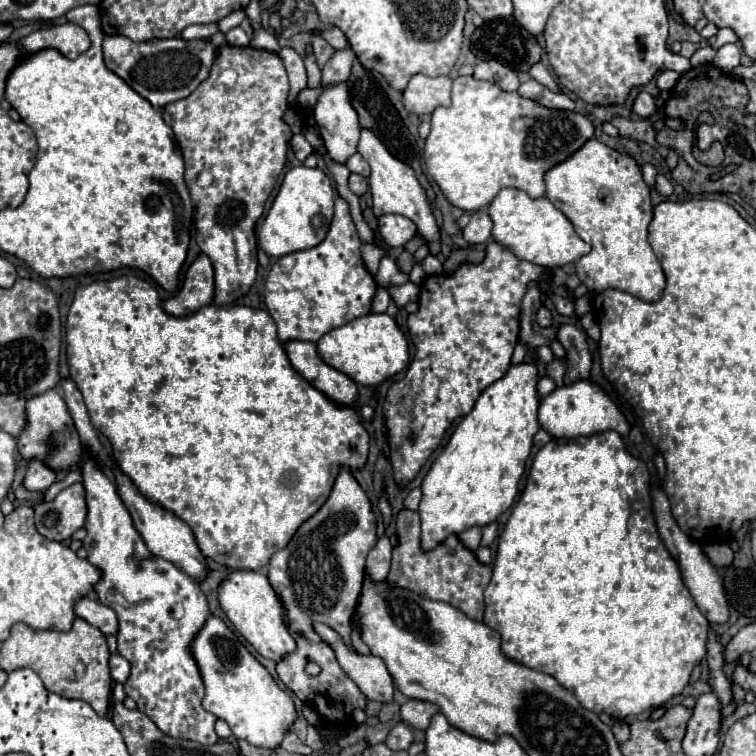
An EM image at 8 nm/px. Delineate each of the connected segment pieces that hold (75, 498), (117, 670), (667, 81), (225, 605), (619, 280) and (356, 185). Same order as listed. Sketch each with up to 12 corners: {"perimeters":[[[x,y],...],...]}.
{"perimeters":[[[82,483],[34,505],[36,531],[68,541],[84,521]],[[120,655],[110,657],[114,681],[126,683],[130,663]],[[664,71],[658,75],[658,87],[672,91],[680,73]],[[232,571],[218,601],[238,633],[280,661],[296,643],[260,571]],[[592,139],[544,175],[600,295],[660,301],[636,159]],[[358,173],[350,175],[348,185],[358,197],[368,191],[368,181]]]}

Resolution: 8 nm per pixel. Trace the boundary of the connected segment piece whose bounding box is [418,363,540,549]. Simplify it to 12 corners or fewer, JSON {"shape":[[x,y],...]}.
{"shape":[[510,365],[422,483],[422,547],[488,525],[540,429],[538,367]]}

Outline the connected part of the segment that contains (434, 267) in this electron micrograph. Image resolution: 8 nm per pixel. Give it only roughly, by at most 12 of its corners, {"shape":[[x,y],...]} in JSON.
{"shape":[[436,255],[422,261],[426,273],[442,273],[442,263]]}

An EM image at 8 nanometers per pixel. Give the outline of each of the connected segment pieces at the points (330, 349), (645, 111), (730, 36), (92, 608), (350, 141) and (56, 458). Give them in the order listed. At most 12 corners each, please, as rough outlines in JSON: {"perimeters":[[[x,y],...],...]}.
{"perimeters":[[[386,313],[328,331],[320,357],[360,385],[408,365],[408,339]],[[638,93],[634,113],[648,119],[658,111],[650,93]],[[730,27],[718,31],[712,47],[738,43],[738,35]],[[84,597],[76,617],[98,627],[104,635],[118,633],[112,607]],[[344,83],[324,89],[314,117],[328,157],[344,165],[362,129]],[[50,389],[26,405],[22,457],[54,471],[80,461],[70,411]]]}

